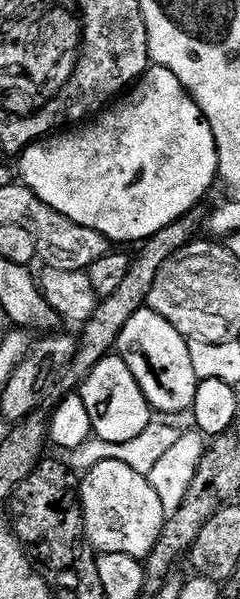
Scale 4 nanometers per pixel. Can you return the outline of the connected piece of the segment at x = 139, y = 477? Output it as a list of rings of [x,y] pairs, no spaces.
[[[104,460],[86,472],[79,488],[80,507],[84,510],[84,534],[93,548],[103,554],[125,554],[139,561],[147,559],[162,533],[166,518],[162,501],[158,501],[158,493],[154,493],[147,475],[130,469],[130,465],[122,465],[122,461]]]

